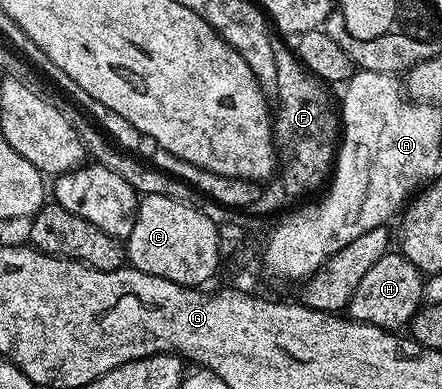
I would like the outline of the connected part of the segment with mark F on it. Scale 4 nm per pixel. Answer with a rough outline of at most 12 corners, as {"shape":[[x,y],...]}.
{"shape":[[273,37],[277,169],[259,214],[290,211],[333,173],[328,87]]}

